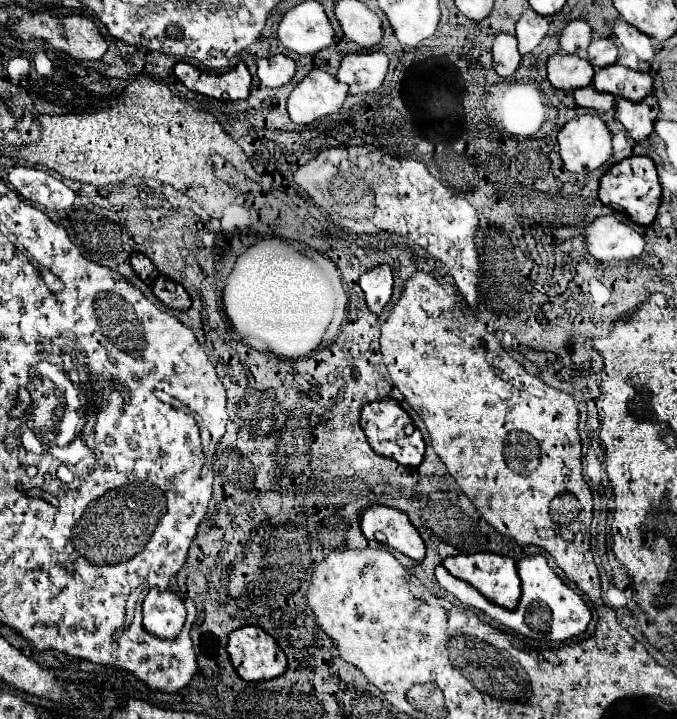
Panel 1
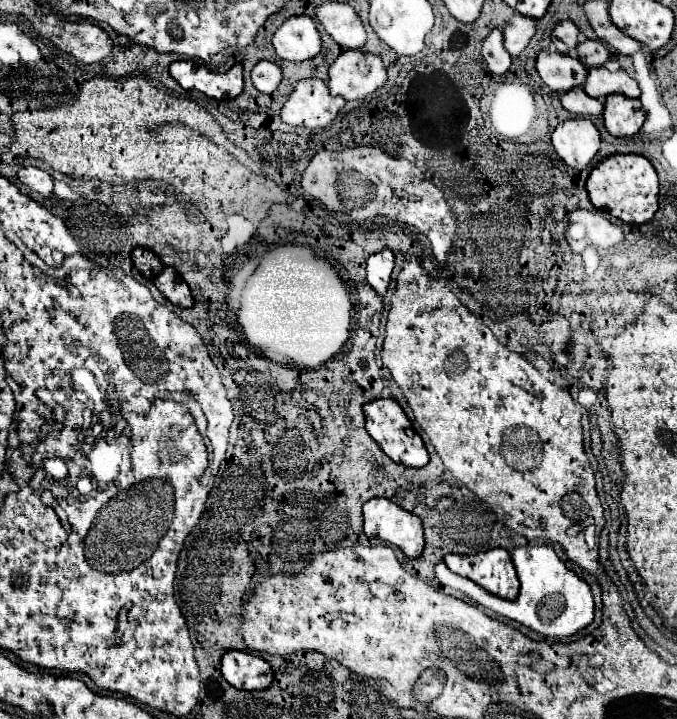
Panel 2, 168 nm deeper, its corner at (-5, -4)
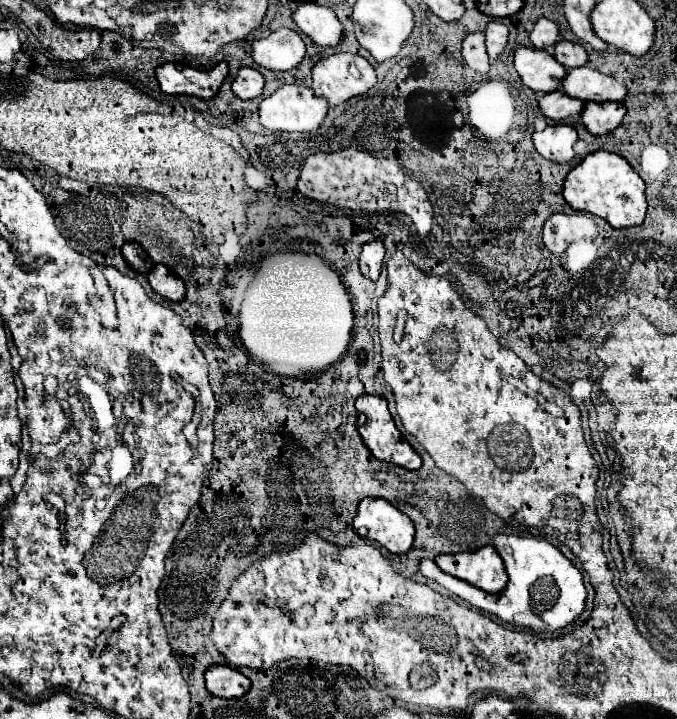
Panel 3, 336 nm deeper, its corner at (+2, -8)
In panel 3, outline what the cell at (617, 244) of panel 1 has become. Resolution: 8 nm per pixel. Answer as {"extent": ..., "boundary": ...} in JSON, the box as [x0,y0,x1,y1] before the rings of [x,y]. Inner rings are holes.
{"extent":[543,213,599,255],"boundary":[[[557,213],[551,215],[543,225],[543,243],[555,255],[561,255],[569,247],[569,243],[577,239],[595,239],[597,235],[599,229],[595,221],[583,213]]]}

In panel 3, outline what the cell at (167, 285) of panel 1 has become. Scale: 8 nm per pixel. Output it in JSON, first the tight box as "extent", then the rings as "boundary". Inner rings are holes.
{"extent":[147,265,185,303],"boundary":[[[155,265],[151,269],[151,273],[147,275],[147,279],[149,279],[149,285],[153,287],[153,291],[159,293],[161,297],[165,297],[169,301],[175,301],[175,303],[185,299],[185,285],[183,285],[183,281],[175,273],[171,273],[167,267]]]}

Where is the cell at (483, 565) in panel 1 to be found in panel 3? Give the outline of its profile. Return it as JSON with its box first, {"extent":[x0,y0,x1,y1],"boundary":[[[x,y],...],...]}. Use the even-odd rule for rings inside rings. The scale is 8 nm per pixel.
{"extent":[435,545,507,595],"boundary":[[[493,545],[481,547],[471,553],[437,555],[435,563],[441,571],[493,595],[501,593],[507,585],[507,571],[503,559],[497,555]]]}

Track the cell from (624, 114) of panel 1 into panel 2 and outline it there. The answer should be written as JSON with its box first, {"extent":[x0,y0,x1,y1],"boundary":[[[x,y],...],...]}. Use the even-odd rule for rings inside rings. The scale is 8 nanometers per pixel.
{"extent":[602,95,646,137],"boundary":[[[608,95],[608,99],[604,99],[602,117],[608,133],[616,137],[636,135],[646,121],[640,99],[624,99],[624,95]]]}

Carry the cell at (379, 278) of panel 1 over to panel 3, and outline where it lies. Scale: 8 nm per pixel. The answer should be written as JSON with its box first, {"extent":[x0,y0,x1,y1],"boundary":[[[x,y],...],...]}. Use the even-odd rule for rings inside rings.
{"extent":[359,239,385,281],"boundary":[[[375,239],[375,241],[365,243],[365,245],[363,245],[363,251],[361,251],[361,257],[359,257],[361,273],[363,273],[367,279],[377,281],[377,277],[379,277],[379,273],[381,273],[383,257],[385,257],[385,247],[383,247],[381,239]]]}

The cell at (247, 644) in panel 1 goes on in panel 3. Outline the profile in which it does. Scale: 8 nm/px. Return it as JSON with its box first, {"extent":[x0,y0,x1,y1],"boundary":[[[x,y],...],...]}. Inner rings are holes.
{"extent":[205,665,251,699],"boundary":[[[229,665],[209,667],[205,673],[205,681],[207,681],[207,689],[215,697],[227,697],[227,699],[243,697],[251,687],[251,681],[241,671]]]}

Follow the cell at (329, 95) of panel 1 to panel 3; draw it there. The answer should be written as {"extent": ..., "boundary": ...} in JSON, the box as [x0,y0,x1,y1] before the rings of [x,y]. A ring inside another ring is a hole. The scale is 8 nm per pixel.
{"extent":[259,85,327,131],"boundary":[[[283,85],[259,105],[259,121],[271,131],[317,131],[327,117],[327,99],[317,97],[311,87]]]}

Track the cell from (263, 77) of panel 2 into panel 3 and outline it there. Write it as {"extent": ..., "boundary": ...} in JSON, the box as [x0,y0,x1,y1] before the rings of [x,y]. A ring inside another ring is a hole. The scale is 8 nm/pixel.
{"extent":[231,67,265,99],"boundary":[[[241,67],[233,85],[231,85],[231,89],[241,99],[255,99],[263,93],[263,83],[265,83],[265,79],[257,69]]]}

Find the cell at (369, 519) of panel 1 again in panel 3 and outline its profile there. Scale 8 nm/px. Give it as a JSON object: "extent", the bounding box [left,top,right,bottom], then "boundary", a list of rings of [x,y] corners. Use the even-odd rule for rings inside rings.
{"extent":[353,497,413,555],"boundary":[[[365,497],[353,519],[355,533],[381,543],[389,553],[403,555],[413,545],[413,521],[389,501]]]}

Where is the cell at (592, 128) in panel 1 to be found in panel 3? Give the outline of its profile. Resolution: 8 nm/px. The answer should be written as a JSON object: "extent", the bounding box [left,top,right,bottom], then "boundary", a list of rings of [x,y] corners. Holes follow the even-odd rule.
{"extent":[533,123,579,163],"boundary":[[[563,123],[547,125],[543,131],[533,133],[535,149],[545,159],[555,161],[555,163],[571,163],[577,157],[575,149],[573,149],[577,139],[579,139],[579,135],[577,135],[575,127],[563,125]]]}

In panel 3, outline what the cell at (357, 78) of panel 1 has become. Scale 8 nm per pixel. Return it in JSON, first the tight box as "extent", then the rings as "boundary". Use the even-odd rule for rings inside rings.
{"extent":[311,53,375,105],"boundary":[[[337,53],[321,59],[313,67],[311,77],[313,91],[325,97],[331,105],[341,105],[357,95],[367,93],[375,85],[375,69],[369,65],[367,59],[353,53]],[[351,63],[355,63],[355,66]],[[351,72],[357,74],[357,77],[351,75]]]}

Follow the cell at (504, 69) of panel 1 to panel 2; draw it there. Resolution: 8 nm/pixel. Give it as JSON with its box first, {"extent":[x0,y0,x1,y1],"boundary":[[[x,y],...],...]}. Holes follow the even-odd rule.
{"extent":[482,29,512,73],"boundary":[[[492,29],[490,35],[482,41],[482,57],[488,65],[488,69],[492,73],[506,73],[512,65],[512,57],[506,53],[506,49],[502,47],[502,31],[500,29]]]}

